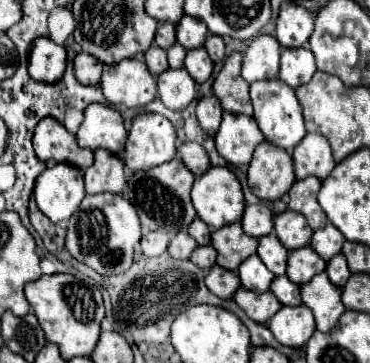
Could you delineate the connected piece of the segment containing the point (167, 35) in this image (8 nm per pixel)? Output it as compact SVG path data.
M160 23L156 29L156 45L162 49L168 49L172 43L176 43L176 31L174 23Z

